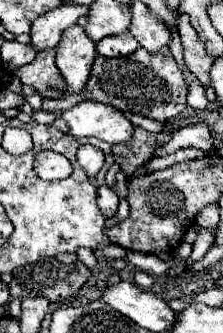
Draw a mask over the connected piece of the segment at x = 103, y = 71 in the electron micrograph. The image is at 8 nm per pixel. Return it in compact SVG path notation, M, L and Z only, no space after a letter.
M138 48L134 54L126 58L96 56L90 70L90 78L82 92L68 94L60 100L48 100L48 102L44 100L42 108L70 110L78 102L96 100L96 102L112 104L122 112L132 112L154 120L172 120L186 110L186 94L188 94L188 84L168 48L162 48L162 52L154 52L154 54L148 54L144 48Z

